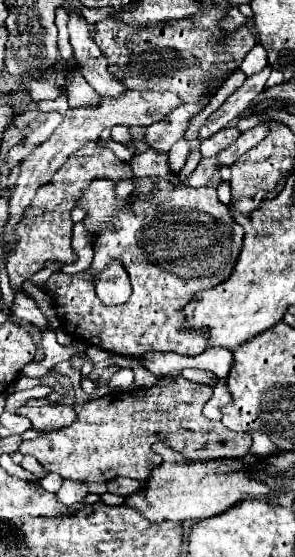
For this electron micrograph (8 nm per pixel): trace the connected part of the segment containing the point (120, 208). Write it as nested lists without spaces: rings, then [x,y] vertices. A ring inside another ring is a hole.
[[[133,177],[131,181],[135,183],[135,191],[133,191],[125,201],[117,201],[115,187],[117,187],[119,181],[115,181],[115,179],[93,179],[93,181],[81,191],[81,195],[79,195],[79,199],[77,199],[77,207],[85,209],[85,213],[87,213],[85,219],[83,219],[83,225],[85,225],[85,229],[93,235],[93,263],[91,263],[91,267],[89,267],[87,271],[81,271],[81,273],[77,273],[77,275],[67,275],[67,273],[63,273],[63,271],[55,271],[55,273],[43,283],[41,289],[43,289],[45,293],[51,293],[57,319],[63,323],[65,333],[69,333],[71,337],[77,337],[77,341],[83,343],[83,345],[87,345],[87,347],[99,347],[99,349],[105,349],[105,351],[109,351],[109,353],[127,355],[127,357],[141,357],[141,355],[147,353],[147,351],[173,351],[173,353],[191,355],[191,357],[193,357],[193,355],[199,355],[199,353],[205,351],[207,339],[205,339],[205,335],[201,335],[201,333],[181,333],[181,327],[183,327],[181,309],[183,309],[183,305],[187,305],[187,303],[193,299],[193,295],[195,295],[197,291],[211,289],[211,287],[219,285],[221,281],[225,281],[225,279],[229,277],[229,273],[231,273],[231,269],[233,269],[233,265],[235,265],[235,261],[237,261],[237,255],[239,255],[239,251],[241,251],[243,227],[237,225],[235,219],[229,215],[227,205],[223,205],[223,203],[217,199],[217,189],[215,189],[215,187],[205,185],[205,187],[201,187],[201,189],[191,189],[191,187],[187,187],[187,185],[173,185],[171,181],[167,181],[167,179],[163,179],[163,177]],[[113,259],[115,259],[115,261],[121,261],[123,267],[125,267],[125,271],[129,273],[129,277],[131,277],[132,293],[127,303],[123,303],[123,305],[113,305],[113,307],[105,307],[105,305],[97,299],[97,293],[95,293],[95,283],[97,283],[95,273],[103,271]]]

